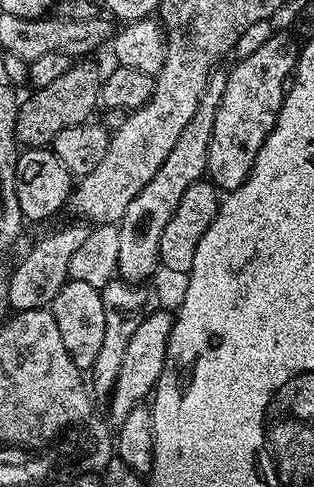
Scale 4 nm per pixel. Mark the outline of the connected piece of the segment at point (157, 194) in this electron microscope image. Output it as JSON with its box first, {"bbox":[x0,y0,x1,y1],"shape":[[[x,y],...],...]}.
{"bbox":[118,70,227,282],"shape":[[[222,70],[210,73],[208,86],[200,98],[200,106],[196,106],[196,114],[192,114],[188,126],[184,126],[176,146],[172,146],[172,151],[168,153],[168,158],[164,158],[160,170],[156,170],[152,182],[148,182],[148,186],[144,186],[144,190],[140,190],[136,198],[132,198],[128,210],[124,210],[124,218],[118,224],[120,234],[118,276],[121,279],[131,282],[149,281],[148,278],[153,274],[154,268],[159,267],[160,234],[164,234],[164,226],[168,226],[172,214],[176,214],[176,206],[180,206],[184,190],[188,190],[188,186],[192,186],[207,175],[206,163],[214,133],[216,110],[220,110],[220,102],[224,98],[226,77],[227,73]]]}

